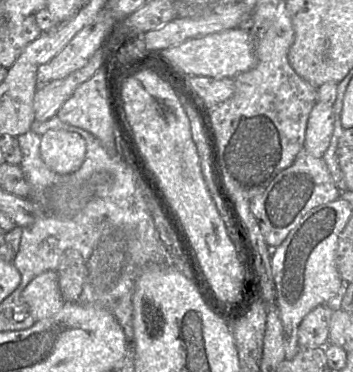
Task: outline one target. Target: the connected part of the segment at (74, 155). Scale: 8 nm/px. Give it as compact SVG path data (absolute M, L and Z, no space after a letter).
M51 129L41 136L40 153L51 170L70 174L83 164L86 142L78 133Z

